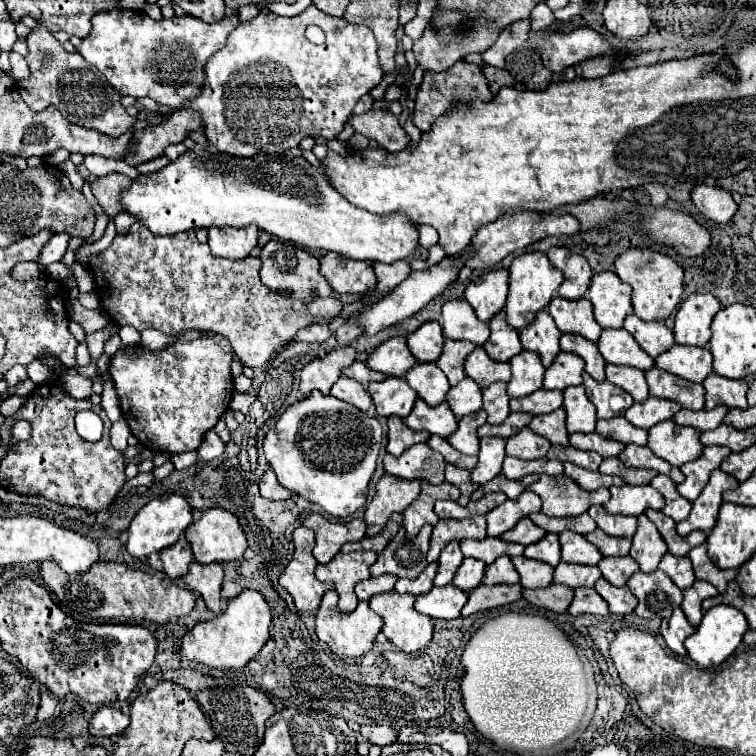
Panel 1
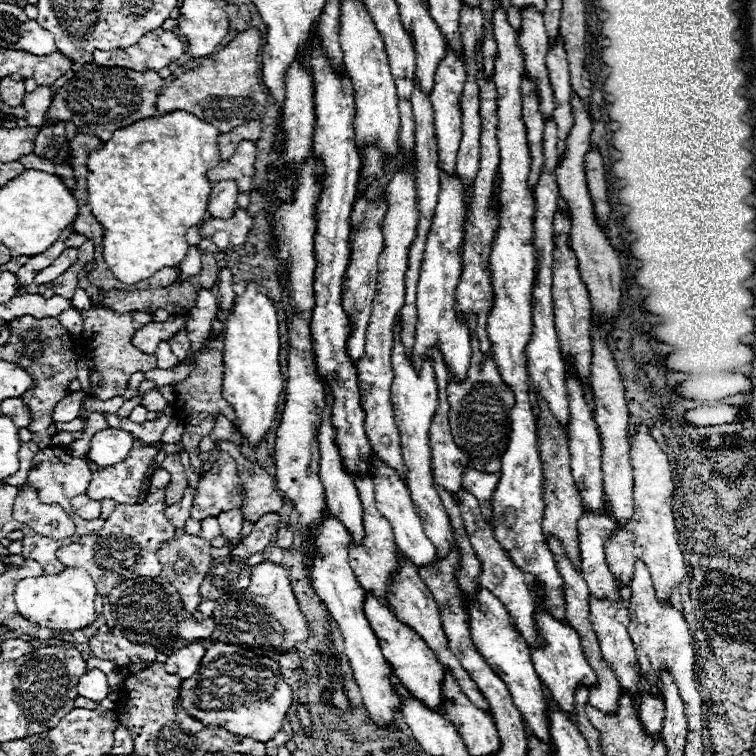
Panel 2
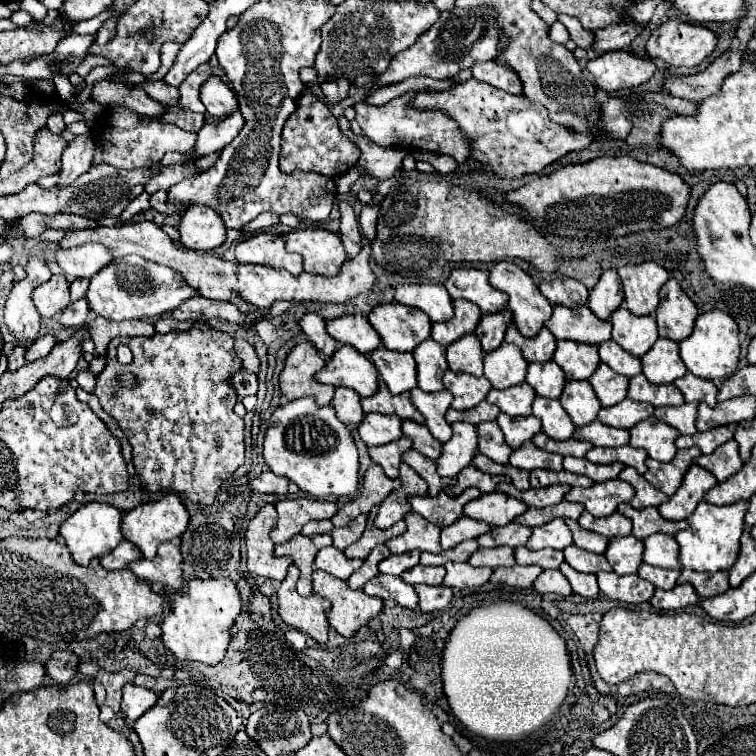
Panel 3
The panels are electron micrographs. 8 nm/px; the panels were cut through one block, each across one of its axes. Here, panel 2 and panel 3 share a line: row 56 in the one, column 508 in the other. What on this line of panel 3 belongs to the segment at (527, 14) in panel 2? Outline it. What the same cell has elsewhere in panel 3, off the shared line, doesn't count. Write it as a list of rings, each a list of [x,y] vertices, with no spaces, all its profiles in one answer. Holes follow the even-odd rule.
[[[510,522],[506,526],[494,528],[490,534],[484,534],[482,538],[478,538],[478,544],[480,544],[480,548],[496,548],[496,546],[514,546],[516,548],[520,544],[526,544],[530,534],[532,534],[532,528]]]

